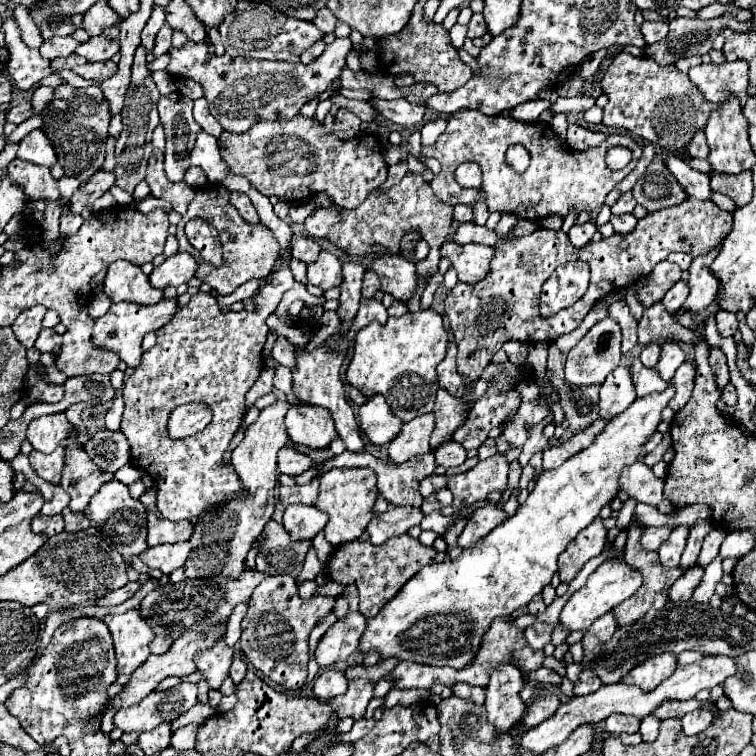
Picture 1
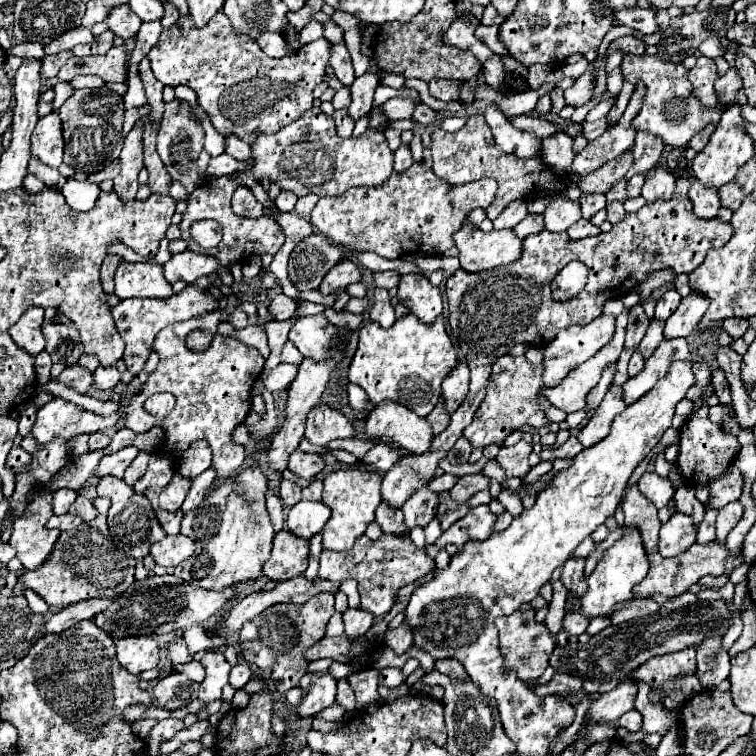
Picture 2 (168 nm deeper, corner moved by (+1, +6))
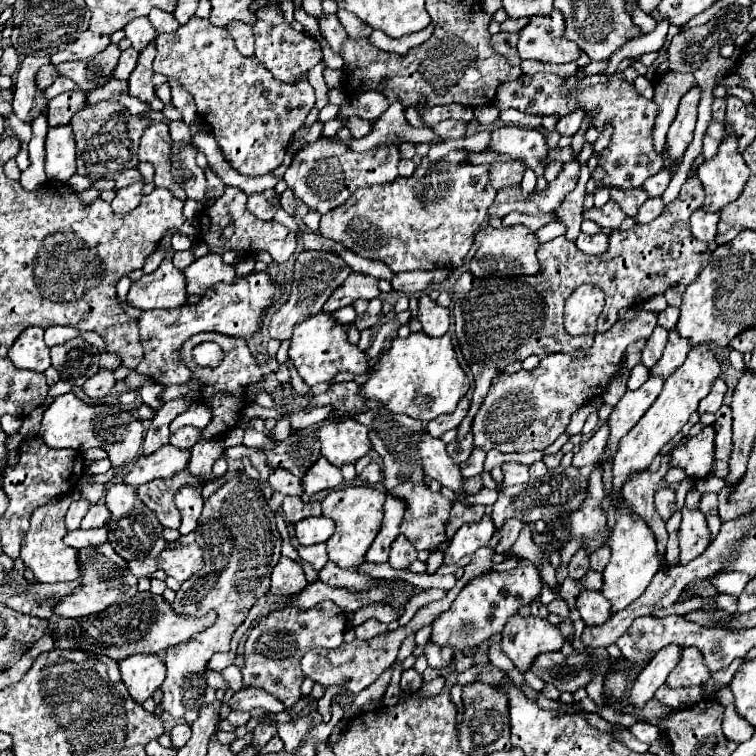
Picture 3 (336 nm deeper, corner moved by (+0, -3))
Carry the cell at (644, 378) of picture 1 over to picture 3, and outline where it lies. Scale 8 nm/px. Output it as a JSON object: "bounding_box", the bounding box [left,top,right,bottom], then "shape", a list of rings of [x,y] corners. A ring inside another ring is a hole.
{"bounding_box":[628,363,650,391],"shape":[[[640,363],[640,365],[636,365],[632,371],[630,371],[630,379],[628,379],[628,389],[630,391],[634,391],[634,389],[640,389],[644,383],[646,383],[646,379],[648,379],[648,375],[650,375],[650,371]]]}

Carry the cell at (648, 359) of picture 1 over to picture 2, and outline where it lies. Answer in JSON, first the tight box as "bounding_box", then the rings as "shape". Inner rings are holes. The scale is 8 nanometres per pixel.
{"bounding_box":[639,320,663,360],"shape":[[[651,320],[651,324],[649,324],[649,328],[647,328],[647,334],[645,334],[645,338],[641,340],[641,344],[639,344],[639,352],[641,352],[641,356],[647,360],[655,350],[657,350],[657,346],[659,346],[659,342],[663,340],[663,322],[661,320]]]}

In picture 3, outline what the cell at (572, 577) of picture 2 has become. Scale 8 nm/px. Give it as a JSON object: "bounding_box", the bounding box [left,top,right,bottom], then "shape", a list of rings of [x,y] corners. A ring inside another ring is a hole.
{"bounding_box":[576,589,612,627],"shape":[[[582,589],[582,595],[578,597],[576,607],[578,607],[578,611],[580,611],[582,621],[586,623],[586,627],[602,625],[602,623],[606,623],[612,617],[610,603],[598,591],[586,591],[586,589]]]}

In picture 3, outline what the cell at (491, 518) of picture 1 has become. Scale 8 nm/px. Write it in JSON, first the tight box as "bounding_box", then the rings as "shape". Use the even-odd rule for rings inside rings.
{"bounding_box":[444,515,494,565],"shape":[[[484,515],[478,523],[462,525],[458,533],[452,537],[450,547],[444,553],[444,563],[452,565],[462,557],[476,553],[476,549],[484,547],[492,535],[494,535],[494,521],[490,521],[488,515]]]}

